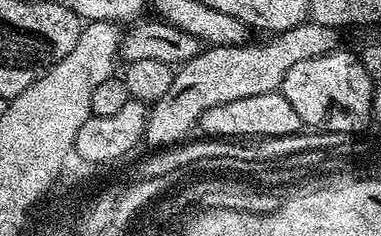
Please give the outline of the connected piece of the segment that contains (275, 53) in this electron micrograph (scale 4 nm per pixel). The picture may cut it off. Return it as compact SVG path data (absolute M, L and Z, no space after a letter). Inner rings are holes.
M309 18L297 28L265 39L268 40L265 44L249 42L238 46L205 47L193 60L187 60L175 69L170 90L166 90L166 94L162 94L162 98L158 98L156 103L151 105L143 143L149 144L149 149L159 150L187 141L192 136L192 128L194 132L199 125L200 116L206 110L210 110L210 106L222 106L222 102L234 102L238 98L254 98L254 94L270 94L277 91L286 78L286 73L294 67L294 62L303 62L305 58L318 58L327 52L337 51L341 47L340 36L341 33L337 29L327 28Z

